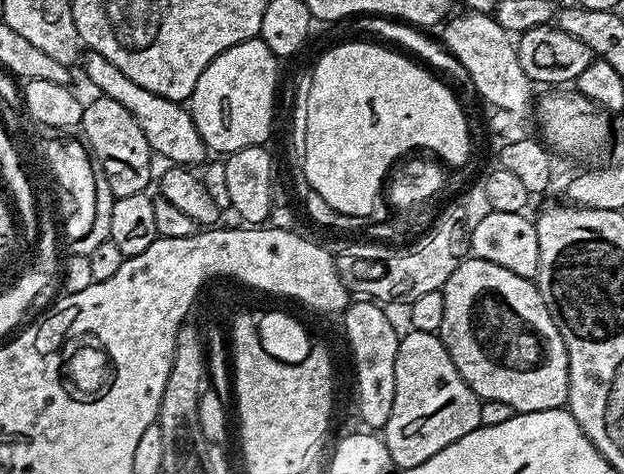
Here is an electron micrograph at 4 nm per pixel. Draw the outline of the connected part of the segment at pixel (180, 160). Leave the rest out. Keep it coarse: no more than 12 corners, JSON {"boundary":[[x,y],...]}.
{"boundary":[[87,52],[87,79],[140,123],[157,156],[178,167],[207,160],[185,104],[132,83]]}

